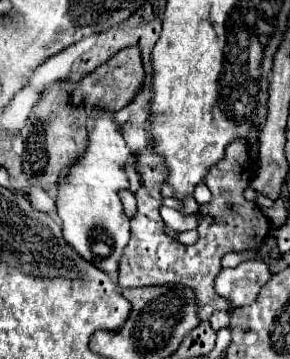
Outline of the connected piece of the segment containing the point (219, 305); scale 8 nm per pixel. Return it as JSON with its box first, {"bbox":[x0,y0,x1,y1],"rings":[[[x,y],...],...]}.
{"bbox":[119,142,271,320],"rings":[[[147,142],[145,150],[135,154],[135,170],[141,174],[141,188],[135,192],[137,214],[131,218],[131,240],[125,246],[119,260],[119,280],[121,288],[139,288],[139,286],[165,286],[165,284],[183,284],[195,290],[197,316],[199,320],[209,320],[215,310],[227,310],[225,302],[213,290],[213,280],[221,270],[221,256],[227,252],[245,252],[255,250],[271,230],[269,220],[257,208],[255,202],[243,198],[243,190],[249,186],[249,144],[233,142],[225,148],[225,158],[209,170],[205,184],[211,190],[211,200],[199,206],[199,240],[191,246],[179,244],[165,232],[165,222],[159,214],[161,210],[161,184],[165,184],[165,162],[153,154],[153,142]]]}

